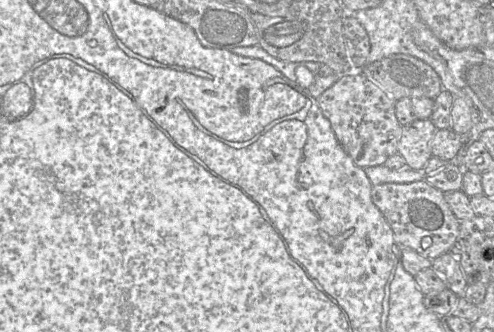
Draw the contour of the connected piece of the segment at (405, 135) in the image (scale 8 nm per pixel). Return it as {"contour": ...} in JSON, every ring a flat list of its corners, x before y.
{"contour":[[420,119,402,127,398,154,412,170,423,170,432,156,431,141,437,128,432,120]]}

